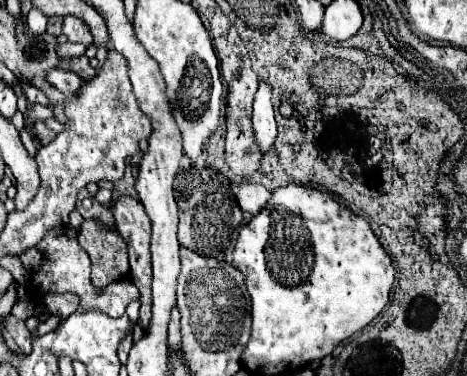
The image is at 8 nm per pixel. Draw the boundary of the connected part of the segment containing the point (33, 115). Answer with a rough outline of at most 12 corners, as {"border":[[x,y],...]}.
{"border":[[28,105],[28,117],[48,119],[54,117],[48,107]]}

